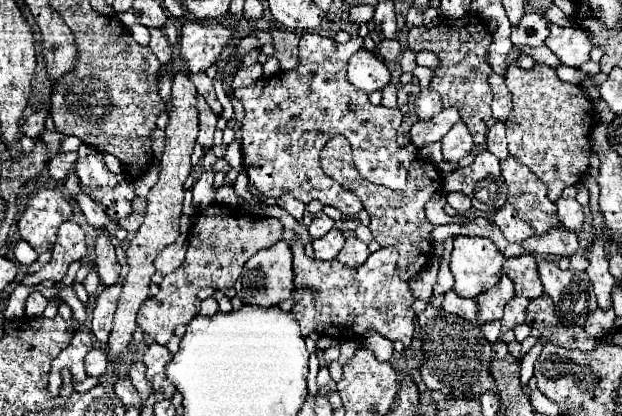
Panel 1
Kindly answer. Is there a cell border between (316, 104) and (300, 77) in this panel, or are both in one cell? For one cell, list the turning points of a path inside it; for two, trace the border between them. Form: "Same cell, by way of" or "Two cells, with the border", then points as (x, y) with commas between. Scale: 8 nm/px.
Same cell, by way of (309, 103)

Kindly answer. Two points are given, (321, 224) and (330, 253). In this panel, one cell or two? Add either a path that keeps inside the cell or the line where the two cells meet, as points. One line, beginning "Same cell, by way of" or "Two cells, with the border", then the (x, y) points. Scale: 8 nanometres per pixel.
Two cells, with the border (311, 240), (321, 239), (322, 237), (324, 237), (324, 235), (326, 235), (326, 233), (330, 232), (330, 229), (332, 229), (332, 227), (334, 227)

